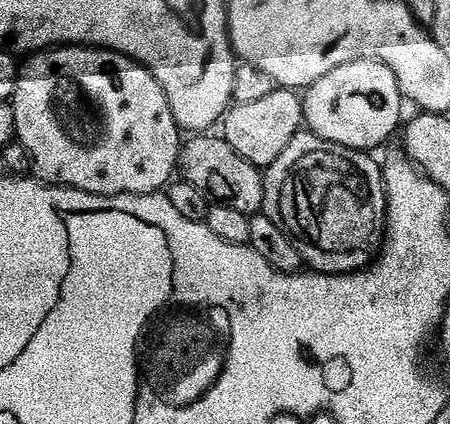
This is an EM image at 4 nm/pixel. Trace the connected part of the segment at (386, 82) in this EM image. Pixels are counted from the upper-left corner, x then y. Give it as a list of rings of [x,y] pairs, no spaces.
[[[354,61],[337,67],[337,71],[329,71],[317,83],[302,94],[303,98],[303,120],[310,132],[316,133],[321,139],[337,143],[341,147],[350,149],[362,149],[364,151],[375,151],[378,145],[383,145],[400,128],[403,117],[403,105],[405,98],[401,87],[397,83],[397,75],[385,67],[380,61]]]

